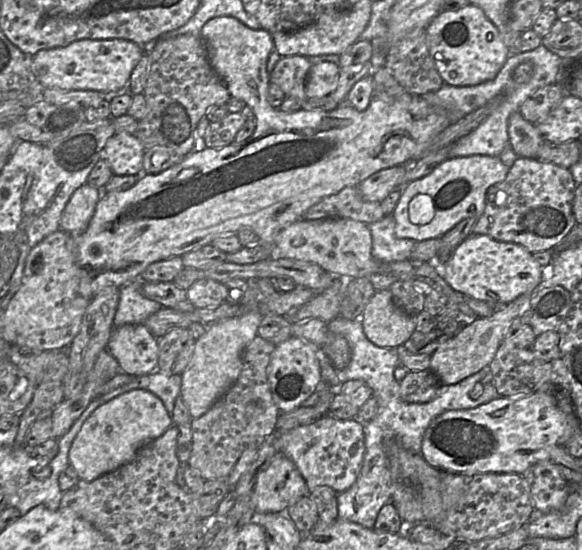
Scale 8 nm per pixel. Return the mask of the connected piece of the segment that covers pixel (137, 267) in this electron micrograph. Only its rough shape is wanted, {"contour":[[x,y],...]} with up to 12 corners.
{"contour":[[232,16],[208,60],[254,133],[102,192],[80,294],[251,229],[275,248],[323,198],[420,159],[421,95],[268,102],[272,35]]}

